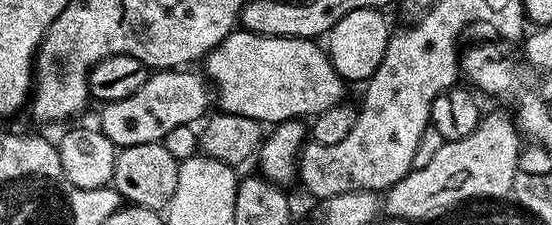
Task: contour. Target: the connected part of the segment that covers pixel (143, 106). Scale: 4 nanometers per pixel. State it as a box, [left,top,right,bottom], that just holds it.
[99,69,193,146]

